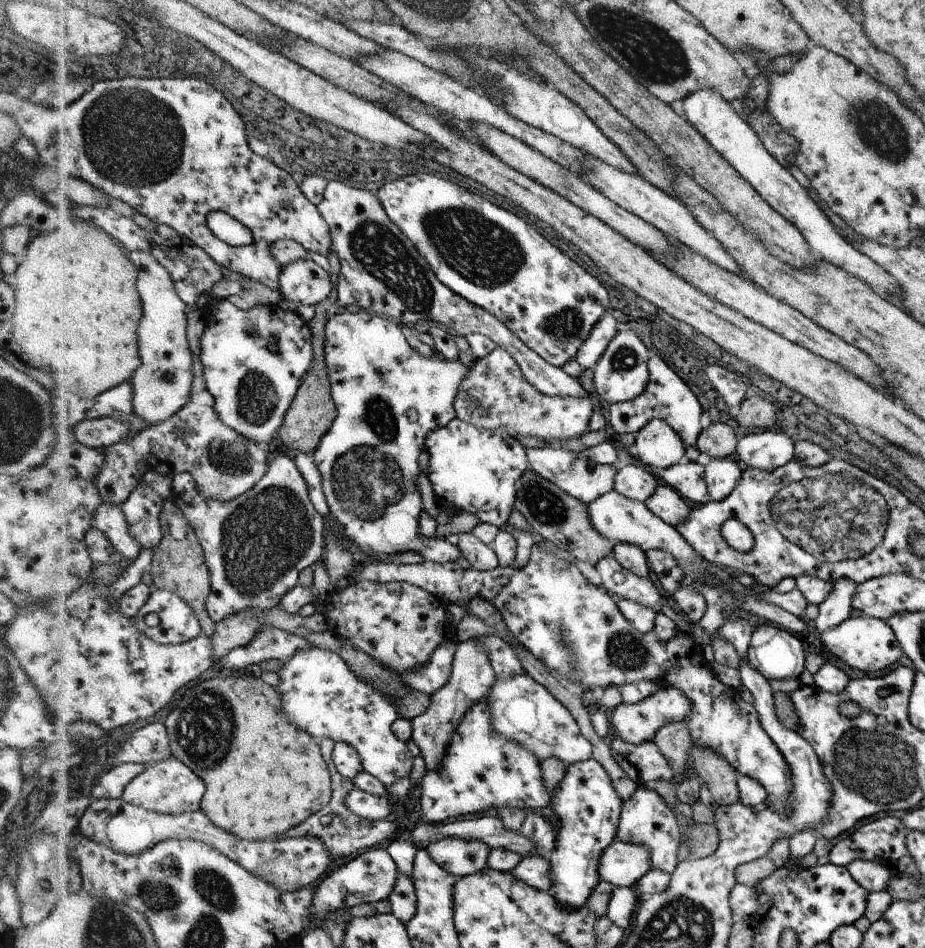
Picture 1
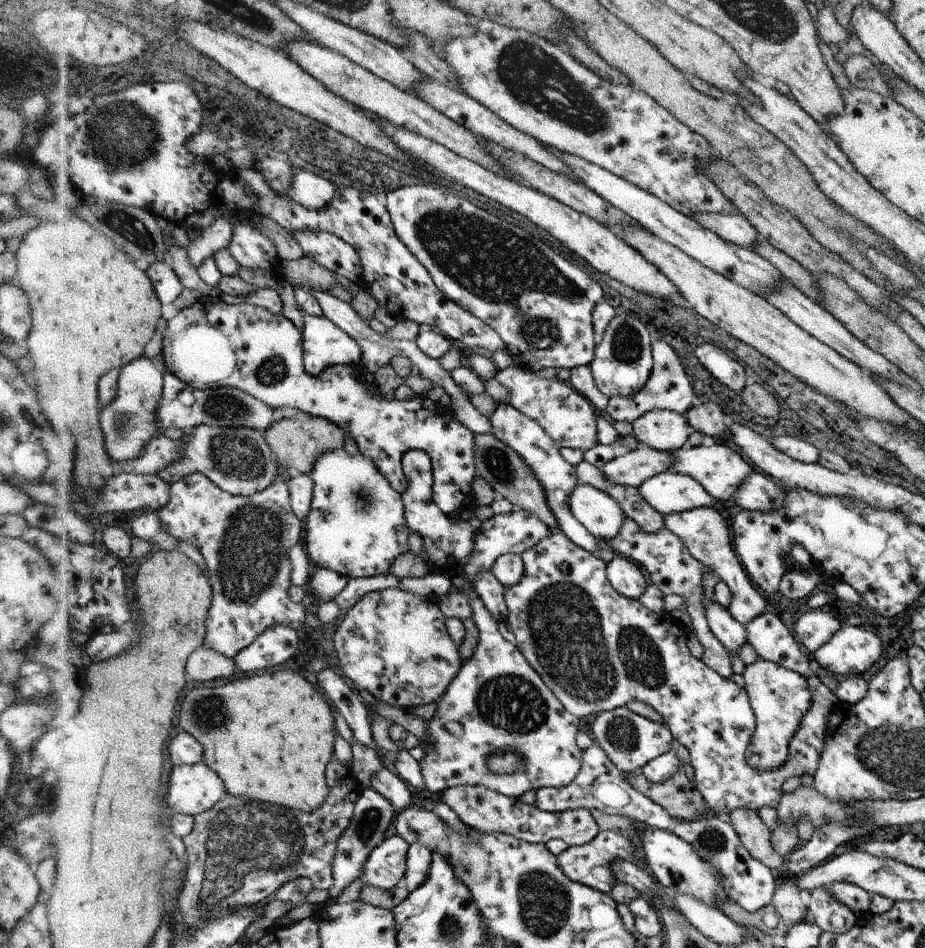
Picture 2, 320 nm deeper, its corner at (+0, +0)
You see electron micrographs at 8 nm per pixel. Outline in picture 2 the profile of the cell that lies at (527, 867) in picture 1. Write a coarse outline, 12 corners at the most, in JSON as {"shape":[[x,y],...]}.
{"shape":[[600,831],[557,856],[574,882],[609,894],[616,860],[637,861],[620,831]]}

